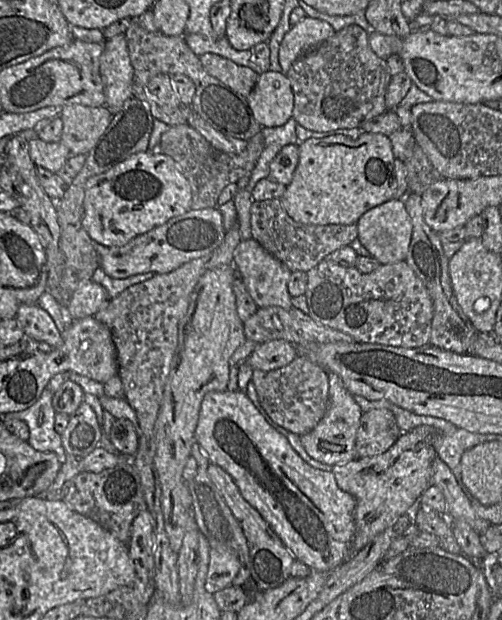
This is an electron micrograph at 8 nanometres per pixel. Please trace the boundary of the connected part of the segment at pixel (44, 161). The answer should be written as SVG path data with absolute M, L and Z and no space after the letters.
M35 138L28 141L29 156L36 167L56 174L70 157L69 149L60 141L46 143Z

